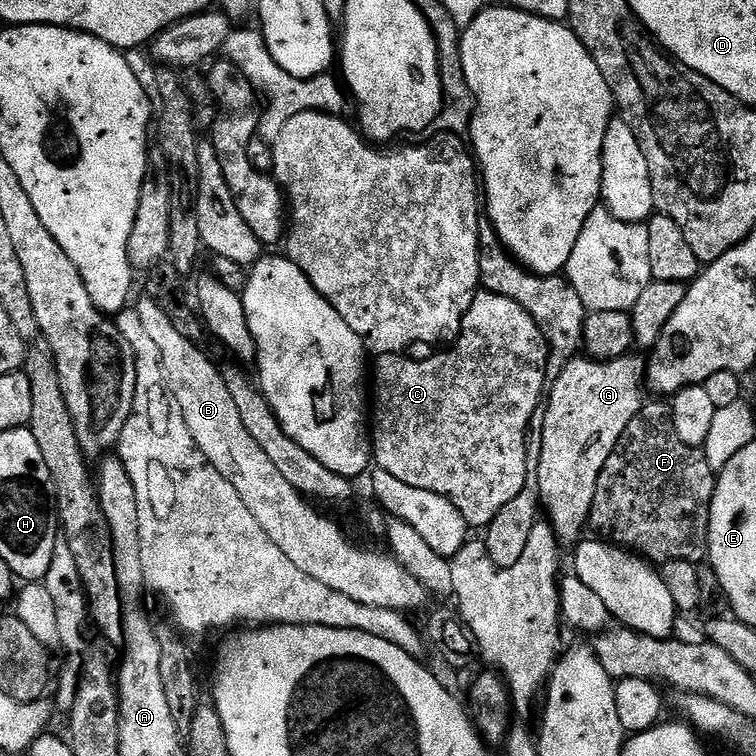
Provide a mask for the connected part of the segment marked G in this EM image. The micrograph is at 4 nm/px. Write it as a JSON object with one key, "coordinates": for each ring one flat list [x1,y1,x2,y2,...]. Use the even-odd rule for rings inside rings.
{"coordinates":[[629,354,613,360,574,358,564,367,562,374,555,376,547,389,546,407,542,412,542,454,536,473,543,515,548,515,545,516,547,523,552,525,561,545,575,546,585,535,602,466,606,466,606,458,610,458,614,446,618,446,626,426,630,426,646,403,646,360,643,355,636,355,640,354]]}

